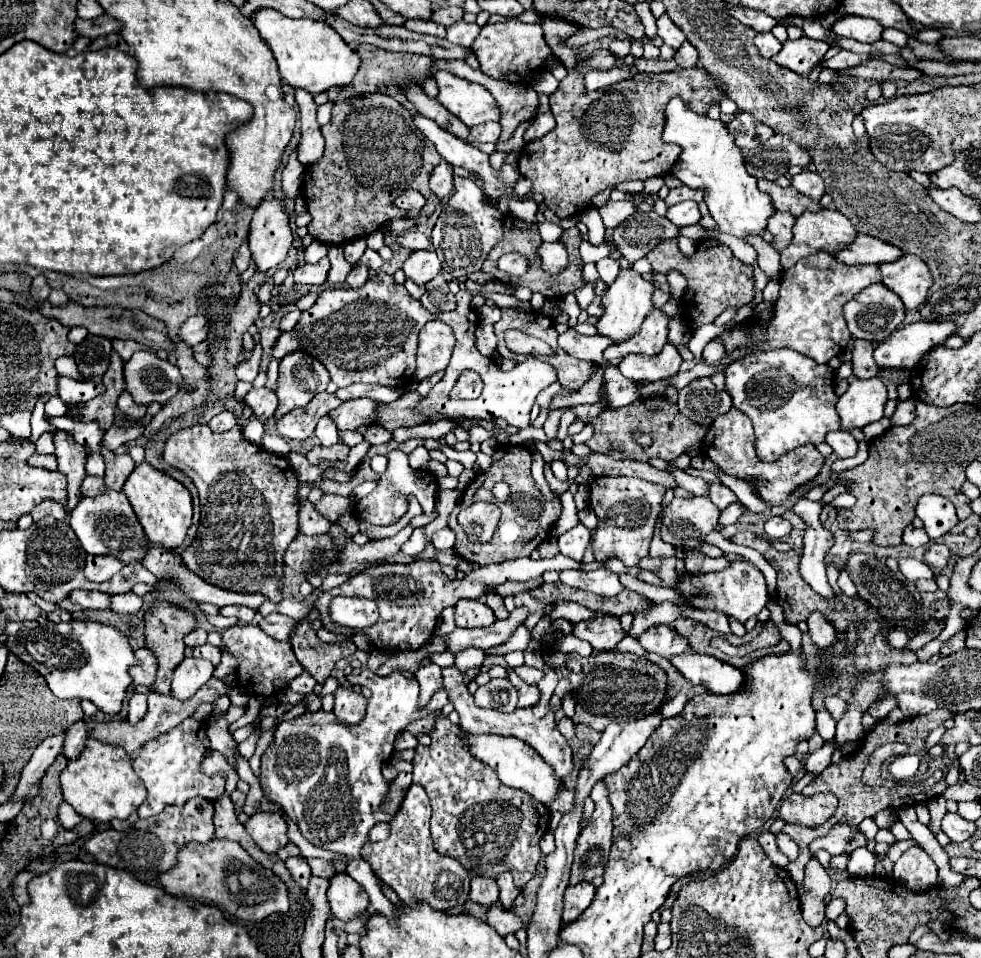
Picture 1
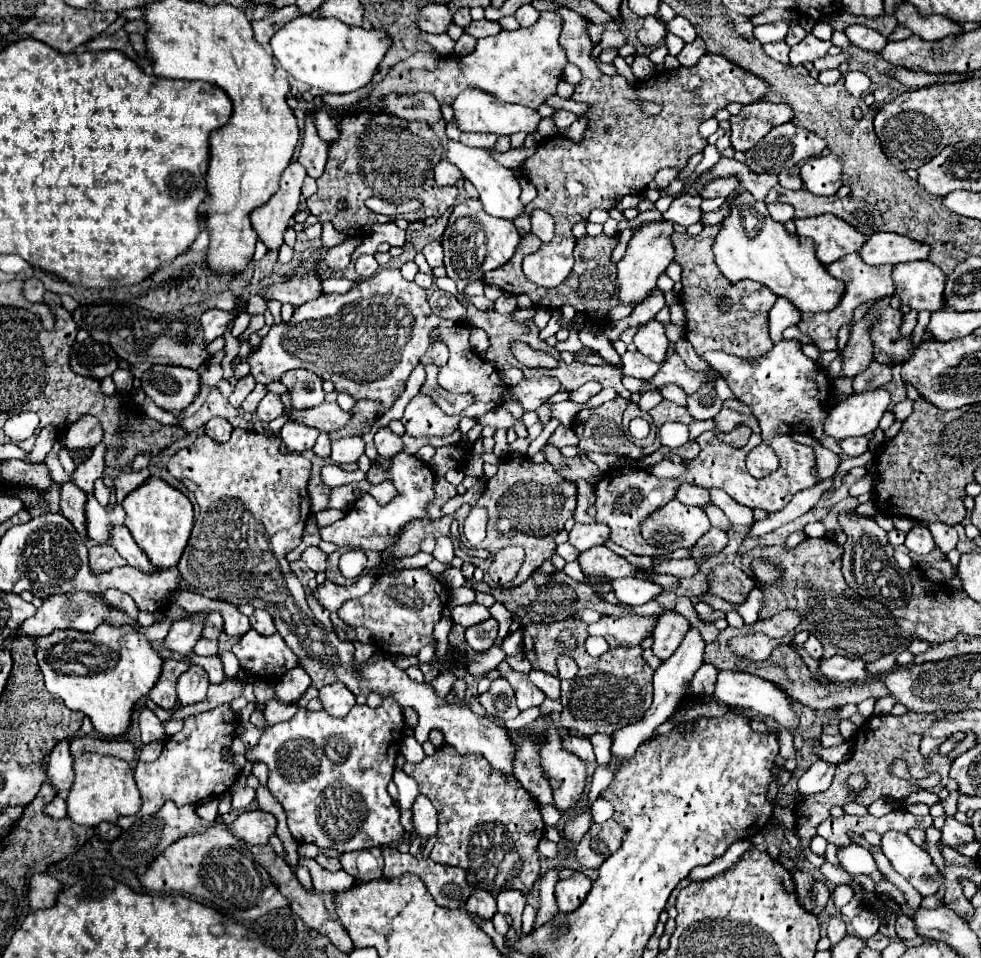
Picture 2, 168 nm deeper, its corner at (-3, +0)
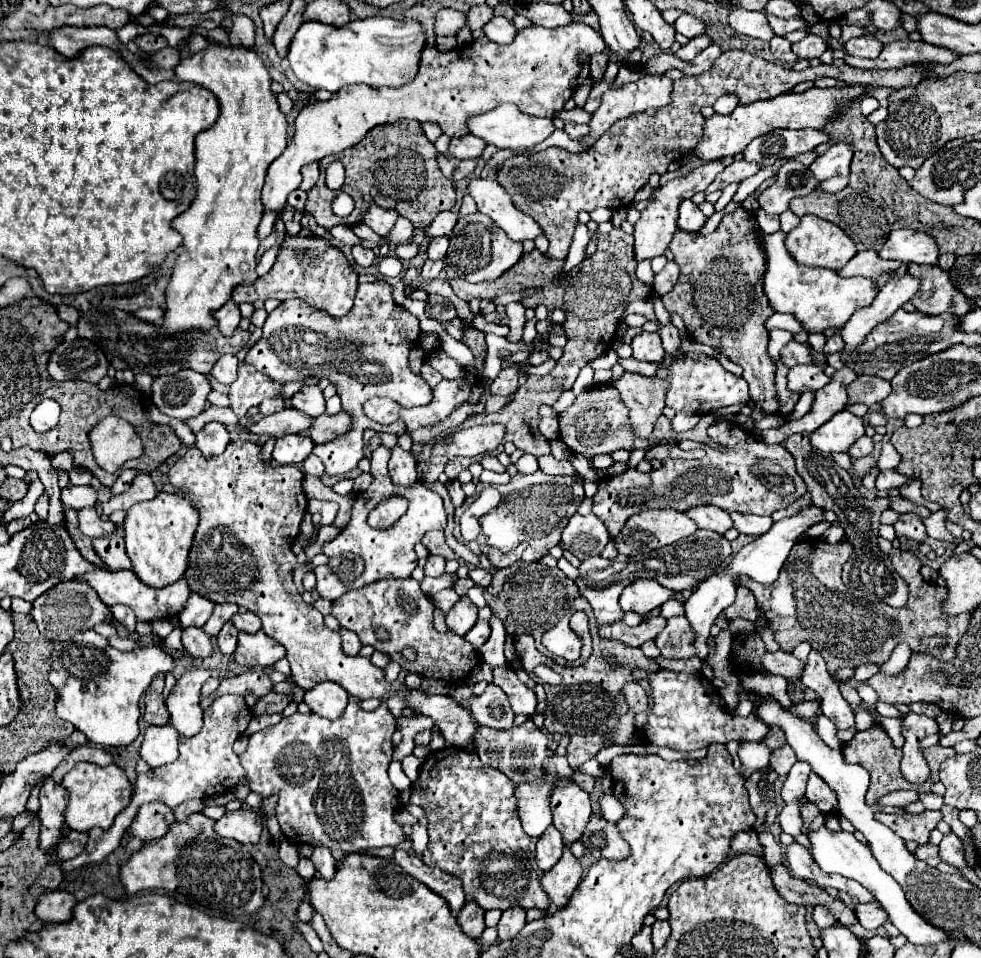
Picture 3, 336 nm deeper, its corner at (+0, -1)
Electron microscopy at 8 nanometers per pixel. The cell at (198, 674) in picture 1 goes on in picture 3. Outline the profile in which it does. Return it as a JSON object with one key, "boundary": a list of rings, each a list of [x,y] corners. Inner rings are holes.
{"boundary":[[[190,669],[186,671],[174,685],[170,697],[166,699],[166,707],[170,711],[172,727],[184,735],[192,737],[200,731],[202,725],[202,709],[200,709],[200,689],[208,677],[225,679],[237,674],[228,670]]]}

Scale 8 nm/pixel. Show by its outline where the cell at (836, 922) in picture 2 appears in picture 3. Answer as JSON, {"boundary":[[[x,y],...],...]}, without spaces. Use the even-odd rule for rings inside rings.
{"boundary":[[[820,905],[814,907],[814,921],[816,921],[818,929],[828,929],[828,927],[834,927],[834,925],[836,925],[834,915],[832,915],[828,909],[820,907]]]}

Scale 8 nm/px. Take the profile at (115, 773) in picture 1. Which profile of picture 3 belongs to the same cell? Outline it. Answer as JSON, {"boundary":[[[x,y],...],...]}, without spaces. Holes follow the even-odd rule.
{"boundary":[[[80,761],[64,777],[62,785],[70,795],[68,807],[64,811],[64,819],[66,819],[66,825],[74,831],[90,831],[92,827],[110,829],[110,825],[114,823],[114,817],[128,807],[128,801],[132,797],[132,783],[128,781],[126,773],[114,763],[106,767],[98,767],[94,763]]]}

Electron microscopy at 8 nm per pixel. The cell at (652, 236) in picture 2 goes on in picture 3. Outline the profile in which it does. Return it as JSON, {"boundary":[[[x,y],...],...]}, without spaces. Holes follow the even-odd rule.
{"boundary":[[[712,161],[710,165],[702,165],[694,171],[690,171],[686,177],[680,177],[680,179],[674,179],[670,183],[666,183],[664,187],[660,187],[658,191],[654,191],[654,201],[642,211],[642,217],[638,219],[638,223],[634,225],[634,261],[640,263],[644,259],[654,259],[658,255],[664,255],[670,241],[672,241],[672,235],[676,231],[676,213],[678,213],[678,205],[684,201],[684,199],[690,199],[694,193],[698,191],[704,191],[708,187],[708,183],[714,181],[714,177],[718,173],[724,171],[724,165],[718,163],[718,161]]]}

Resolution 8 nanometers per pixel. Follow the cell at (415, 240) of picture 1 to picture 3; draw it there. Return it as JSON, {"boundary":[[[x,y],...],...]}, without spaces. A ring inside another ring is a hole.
{"boundary":[[[370,205],[368,213],[366,213],[366,217],[364,217],[364,223],[366,223],[372,231],[376,231],[378,235],[384,235],[384,237],[386,237],[386,235],[392,231],[396,219],[398,219],[396,211],[392,211],[392,209],[382,209],[382,207],[378,207],[378,205]]]}

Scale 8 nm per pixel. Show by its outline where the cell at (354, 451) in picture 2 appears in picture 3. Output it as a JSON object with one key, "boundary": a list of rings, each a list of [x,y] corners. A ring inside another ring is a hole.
{"boundary":[[[364,283],[358,285],[358,293],[350,313],[340,319],[322,313],[320,309],[314,309],[300,299],[280,303],[280,307],[268,315],[262,339],[246,353],[246,363],[254,365],[260,373],[278,383],[304,381],[308,377],[324,377],[338,389],[338,395],[342,397],[342,409],[352,415],[352,429],[348,435],[342,435],[330,443],[316,445],[314,453],[326,465],[328,475],[344,475],[352,471],[362,459],[364,429],[402,435],[404,431],[412,433],[420,427],[434,427],[436,423],[444,421],[454,409],[458,409],[464,401],[468,401],[474,389],[478,387],[480,379],[474,373],[466,371],[456,380],[443,379],[432,394],[426,381],[420,375],[414,375],[408,367],[408,355],[410,349],[418,343],[420,331],[422,329],[418,317],[394,301],[394,287],[390,283]],[[306,329],[316,333],[316,343],[310,343],[306,339]],[[378,395],[390,397],[402,407],[414,407],[412,413],[408,413],[406,427],[404,421],[382,425],[364,415],[364,403],[370,397]]]}

